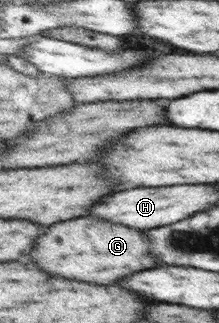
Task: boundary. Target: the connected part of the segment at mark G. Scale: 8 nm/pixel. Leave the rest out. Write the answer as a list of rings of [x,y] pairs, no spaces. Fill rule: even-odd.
[[[87,215],[46,228],[43,236],[37,238],[29,252],[29,260],[53,276],[105,286],[133,272],[157,266],[157,262],[149,258],[150,248],[145,238],[144,229],[129,228],[104,218]]]

